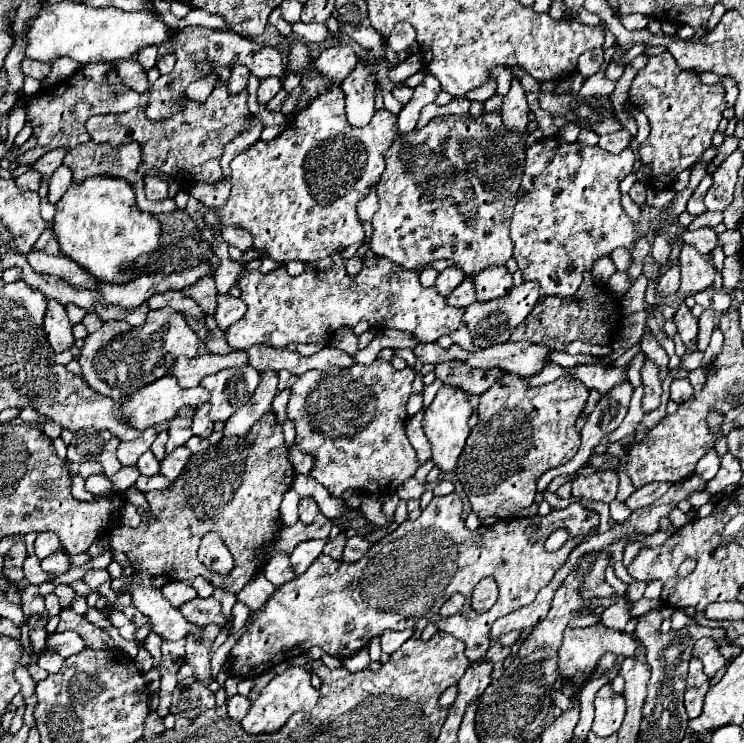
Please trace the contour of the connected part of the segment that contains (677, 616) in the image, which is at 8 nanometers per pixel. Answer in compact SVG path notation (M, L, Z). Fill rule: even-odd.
M675 609L670 620L674 630L680 630L694 622L693 617L687 616L682 609Z

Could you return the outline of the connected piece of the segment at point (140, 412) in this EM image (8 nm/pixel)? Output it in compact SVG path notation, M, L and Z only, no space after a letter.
M163 376L159 380L155 380L151 386L143 386L143 390L135 392L135 396L131 396L127 402L121 404L123 408L123 416L135 426L135 428L151 428L155 424L161 424L161 422L169 422L171 418L177 416L177 412L185 406L191 406L191 408L199 408L201 404L209 402L209 394L205 388L197 386L197 388L181 388L179 382L173 378L173 376Z

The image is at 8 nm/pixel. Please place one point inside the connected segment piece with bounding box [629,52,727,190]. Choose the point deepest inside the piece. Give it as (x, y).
(684, 113)

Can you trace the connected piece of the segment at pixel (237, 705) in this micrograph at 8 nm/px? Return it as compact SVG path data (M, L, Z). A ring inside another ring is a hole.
M235 694L235 696L231 696L231 698L227 700L227 714L229 714L229 718L231 718L231 720L241 722L241 720L243 720L243 716L247 714L249 706L251 706L251 704L249 704L249 700L247 700L245 696Z

